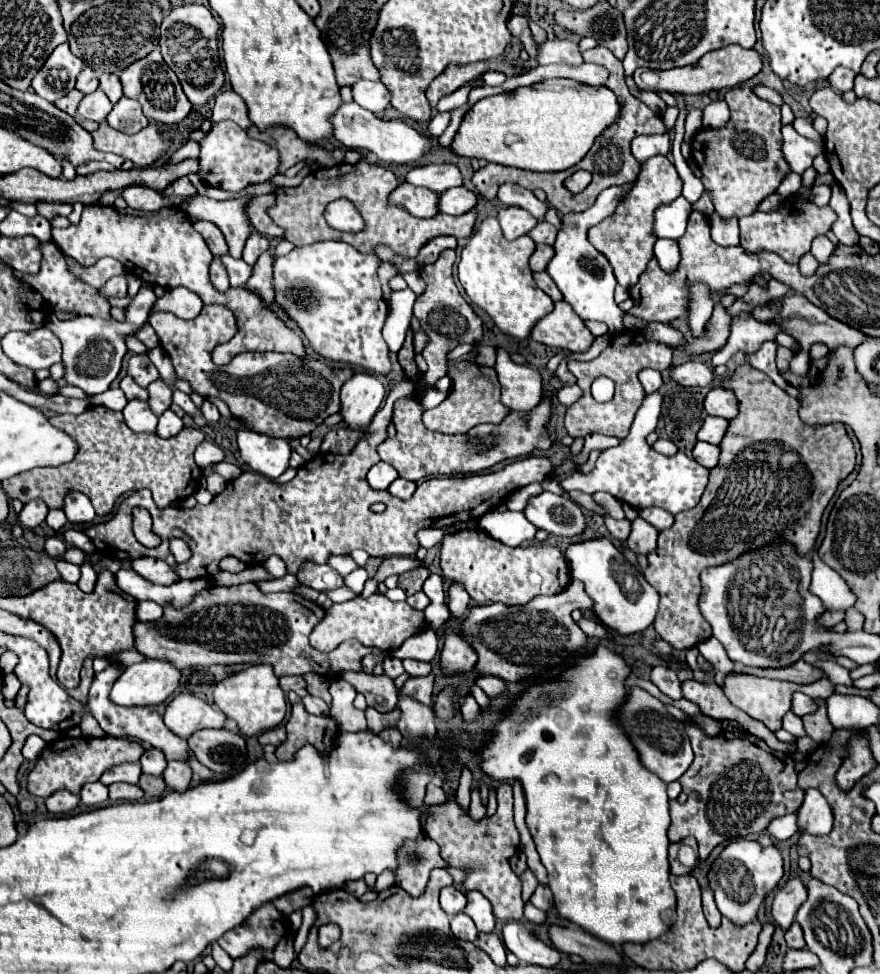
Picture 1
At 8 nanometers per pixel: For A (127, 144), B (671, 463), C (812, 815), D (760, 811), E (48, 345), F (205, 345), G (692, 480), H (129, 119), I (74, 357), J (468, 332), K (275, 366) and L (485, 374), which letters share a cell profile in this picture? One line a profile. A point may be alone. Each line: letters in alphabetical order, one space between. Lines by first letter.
A
B G
C
D
E
F K
H
I
J
L

